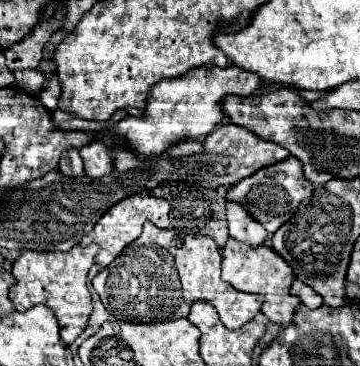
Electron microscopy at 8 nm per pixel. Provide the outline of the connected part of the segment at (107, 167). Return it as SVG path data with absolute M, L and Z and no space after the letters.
M95 140L87 146L83 146L79 152L81 152L83 164L85 164L85 174L91 180L99 180L113 172L113 158L101 140Z

